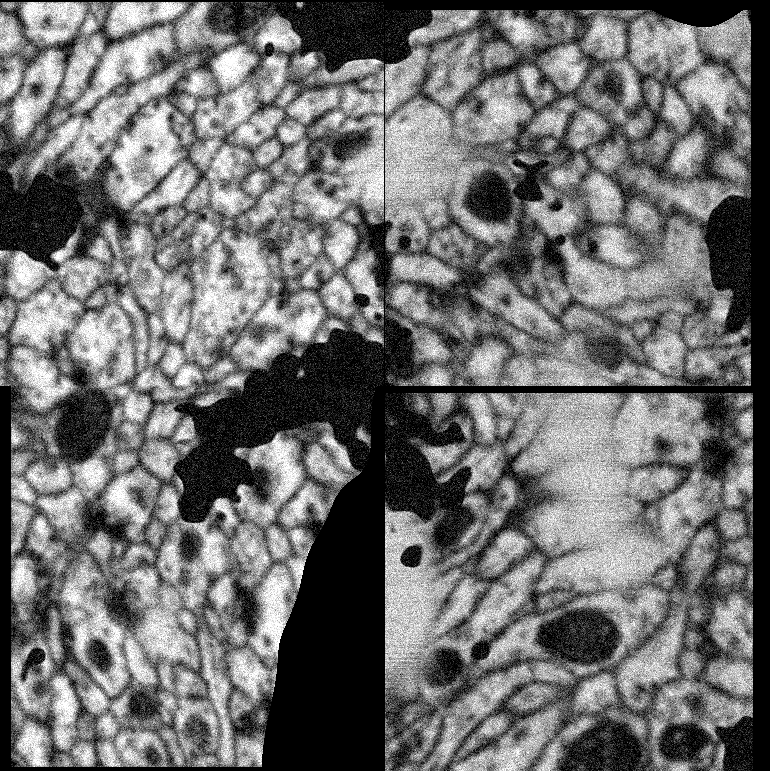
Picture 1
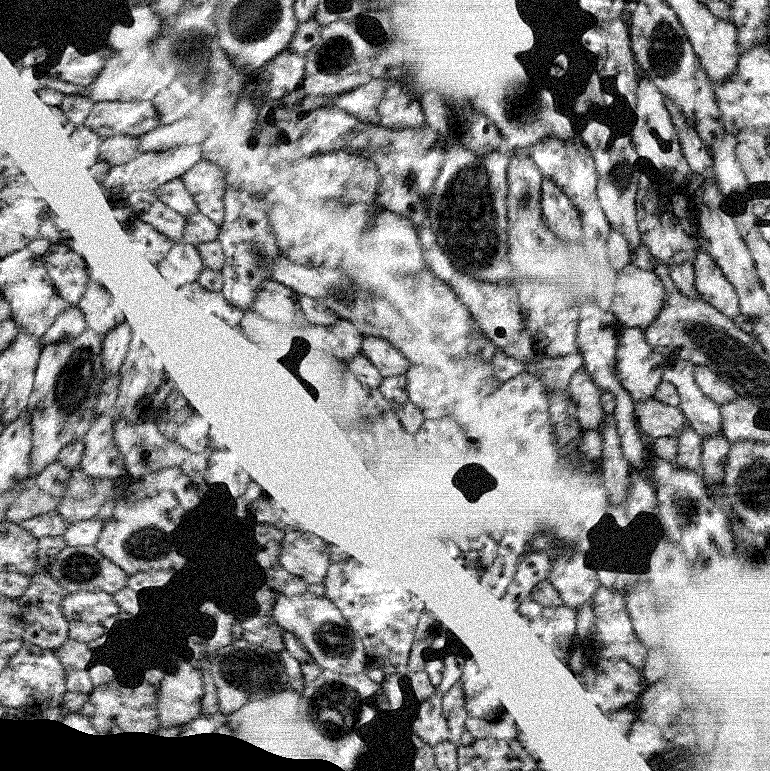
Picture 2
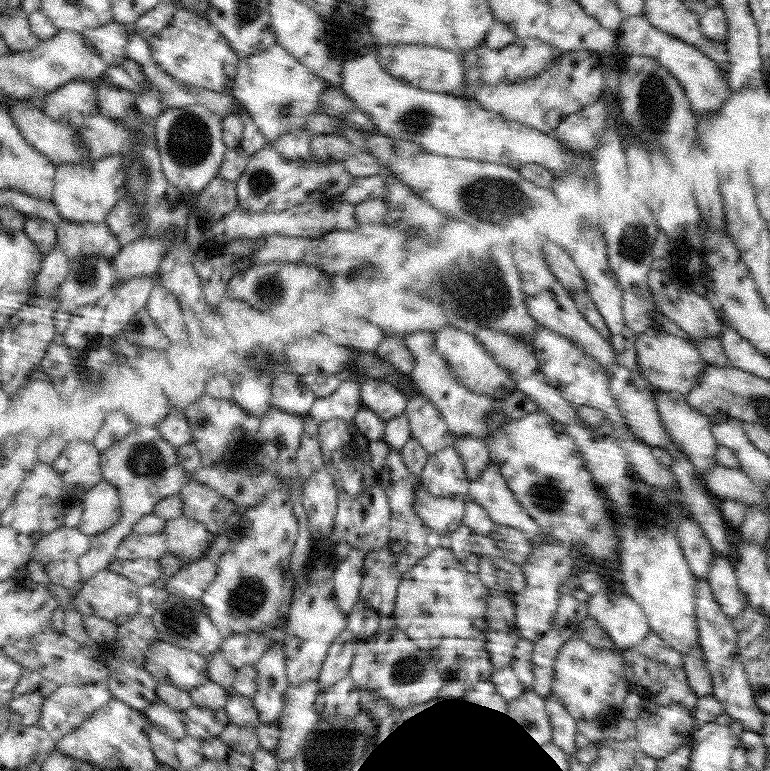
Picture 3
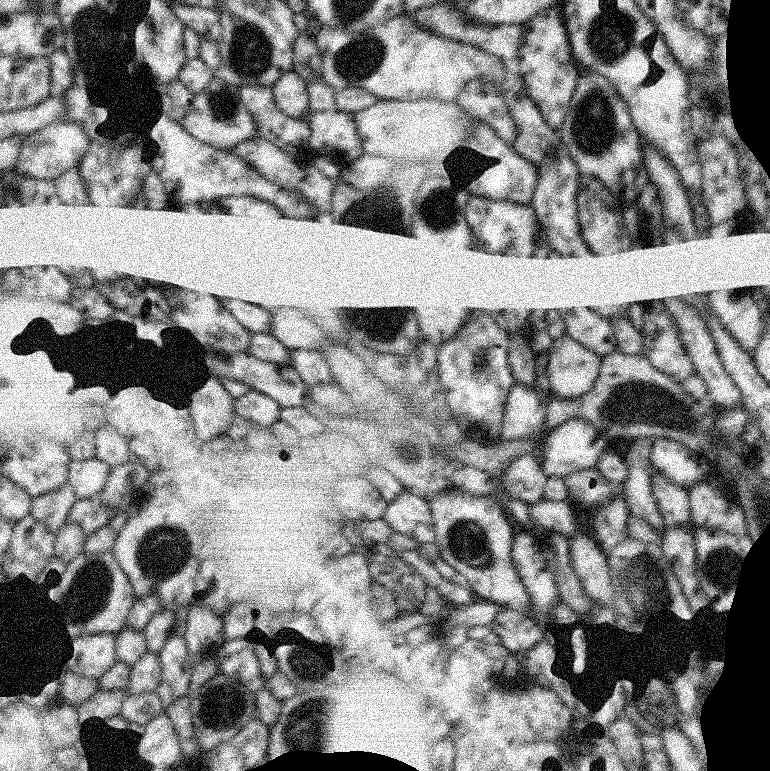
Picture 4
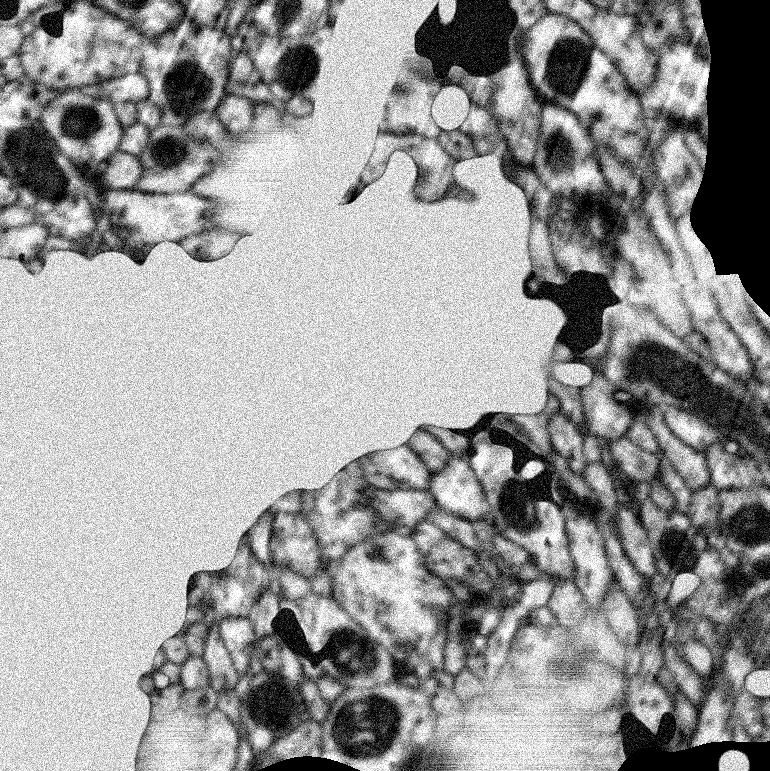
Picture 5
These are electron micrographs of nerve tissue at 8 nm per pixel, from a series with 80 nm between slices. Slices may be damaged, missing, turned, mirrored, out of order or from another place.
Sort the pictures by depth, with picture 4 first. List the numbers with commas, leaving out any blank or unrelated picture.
4, 5, 2, 3, 1

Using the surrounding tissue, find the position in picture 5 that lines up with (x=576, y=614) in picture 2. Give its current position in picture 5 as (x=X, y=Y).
(x=569, y=631)

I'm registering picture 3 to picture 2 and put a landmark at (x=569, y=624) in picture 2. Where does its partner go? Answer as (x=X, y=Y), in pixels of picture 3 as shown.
(x=619, y=667)

